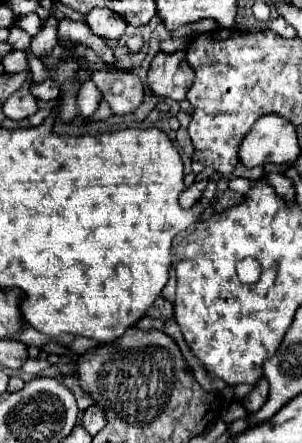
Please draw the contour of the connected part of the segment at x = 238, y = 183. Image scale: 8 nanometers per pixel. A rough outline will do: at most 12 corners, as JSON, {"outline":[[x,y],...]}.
{"outline":[[246,178],[230,180],[228,188],[240,192],[242,196],[248,194],[252,182]]}

